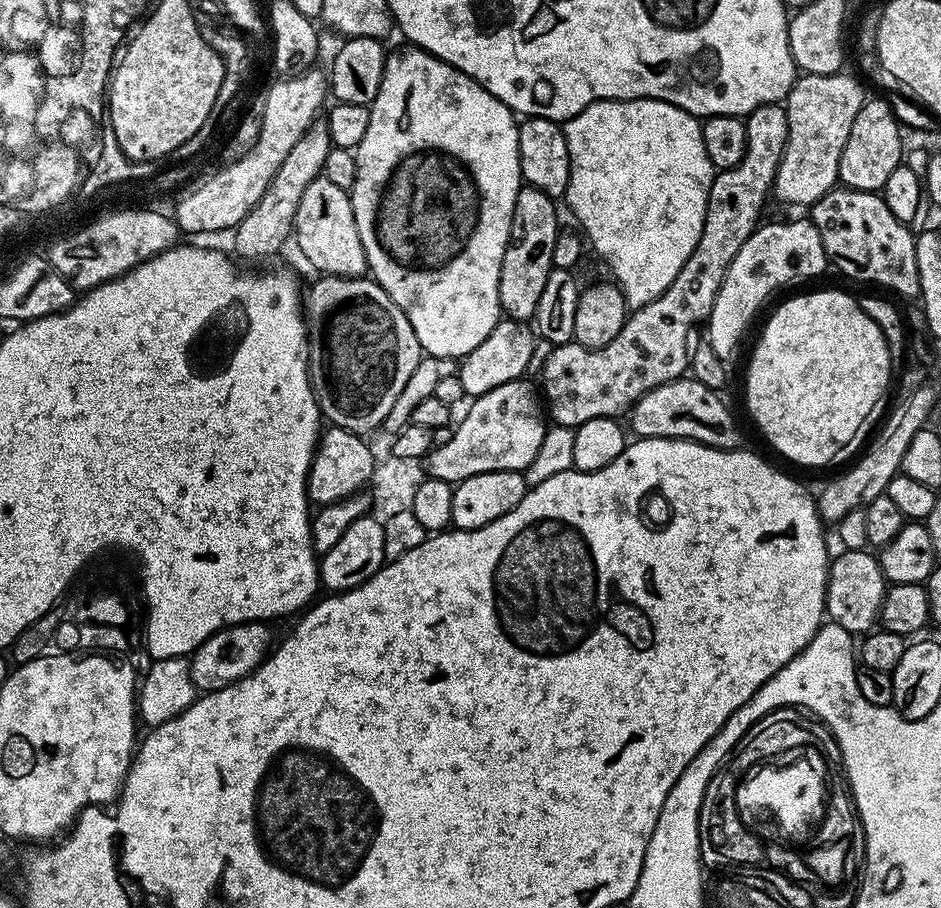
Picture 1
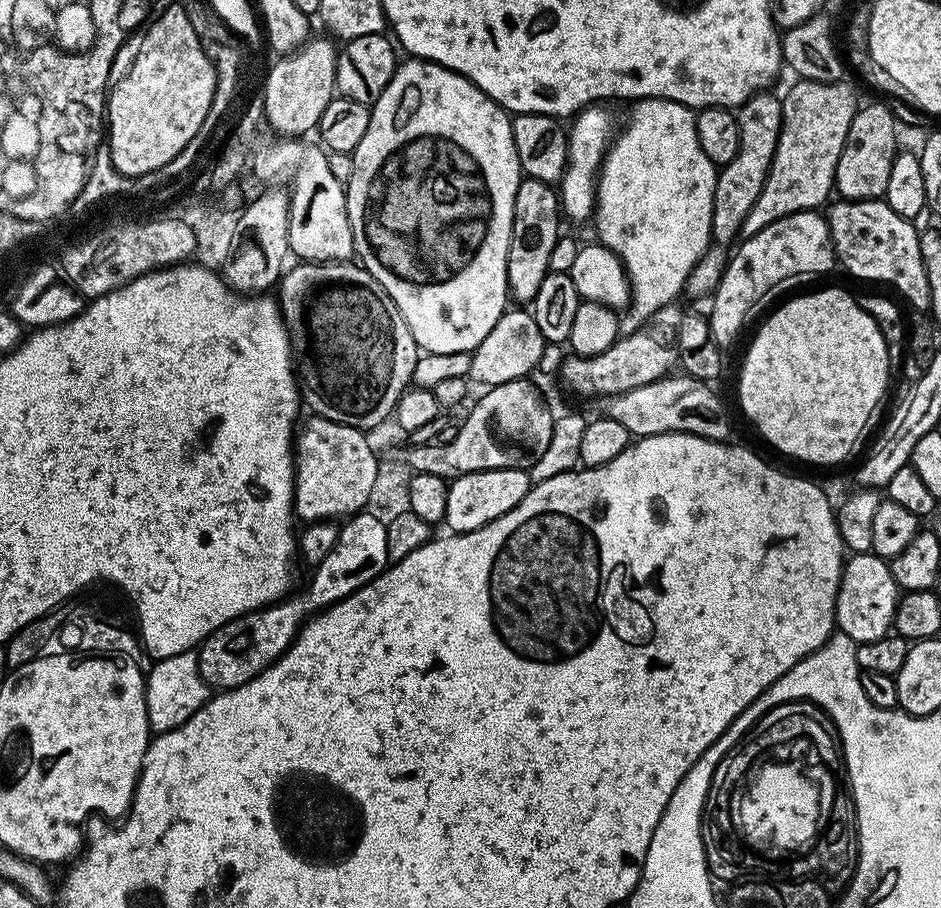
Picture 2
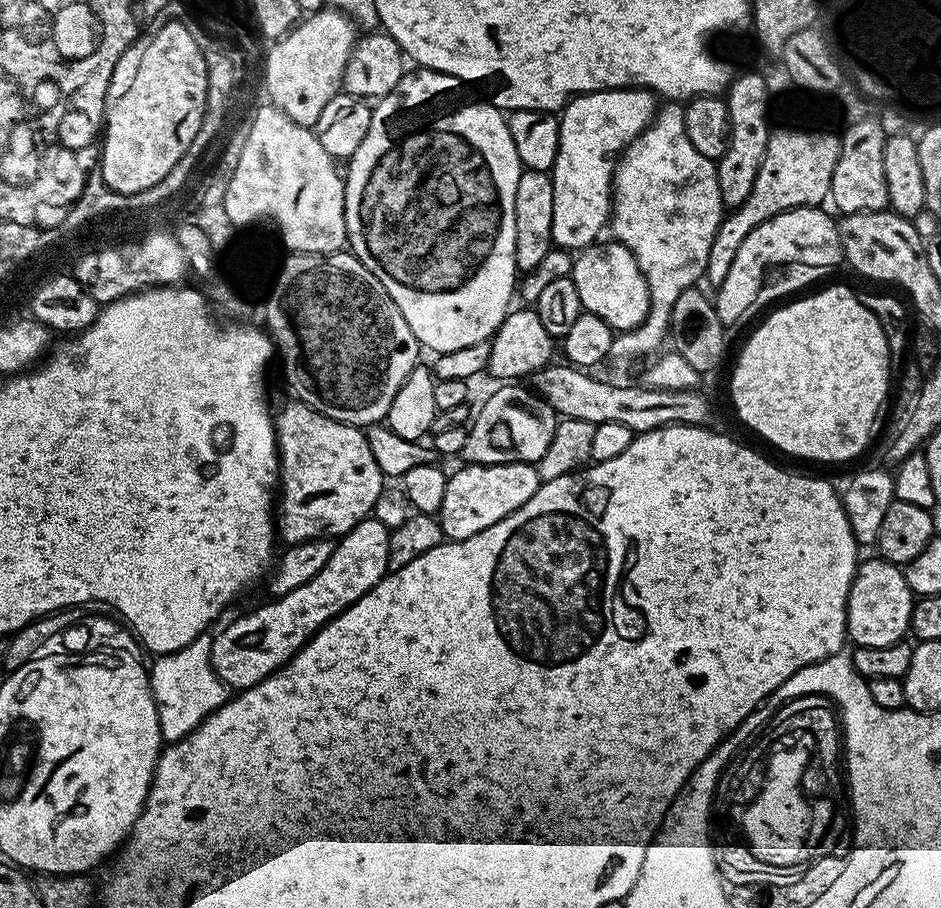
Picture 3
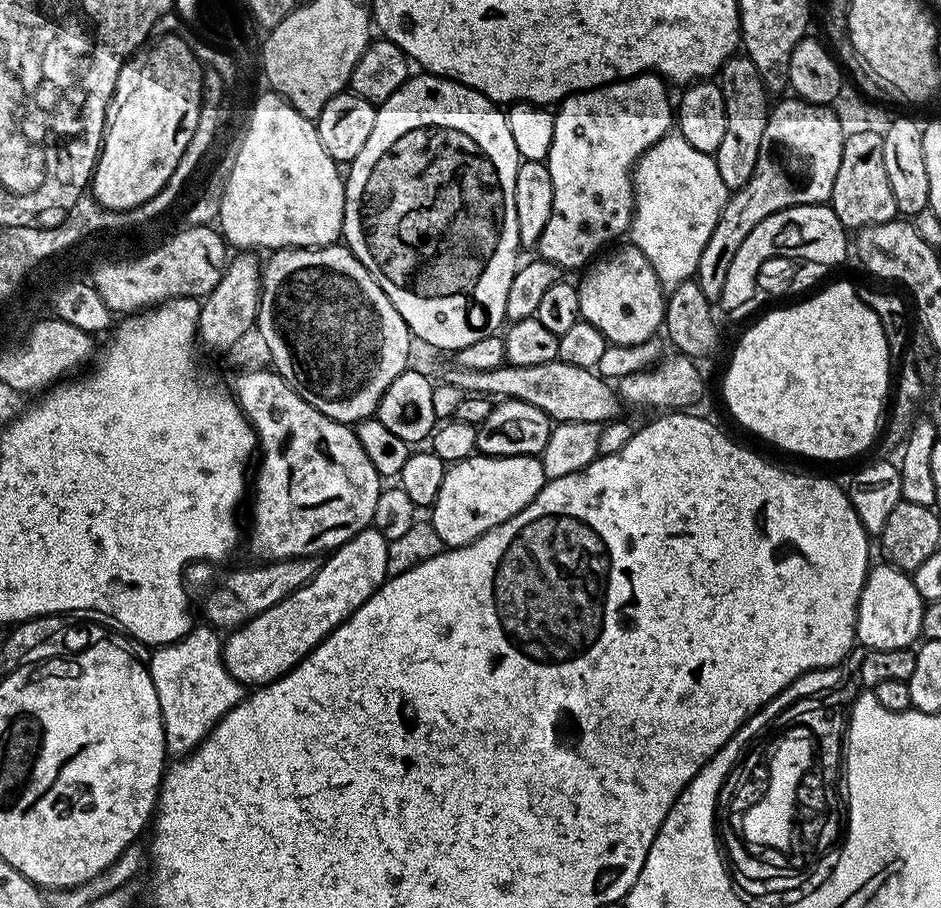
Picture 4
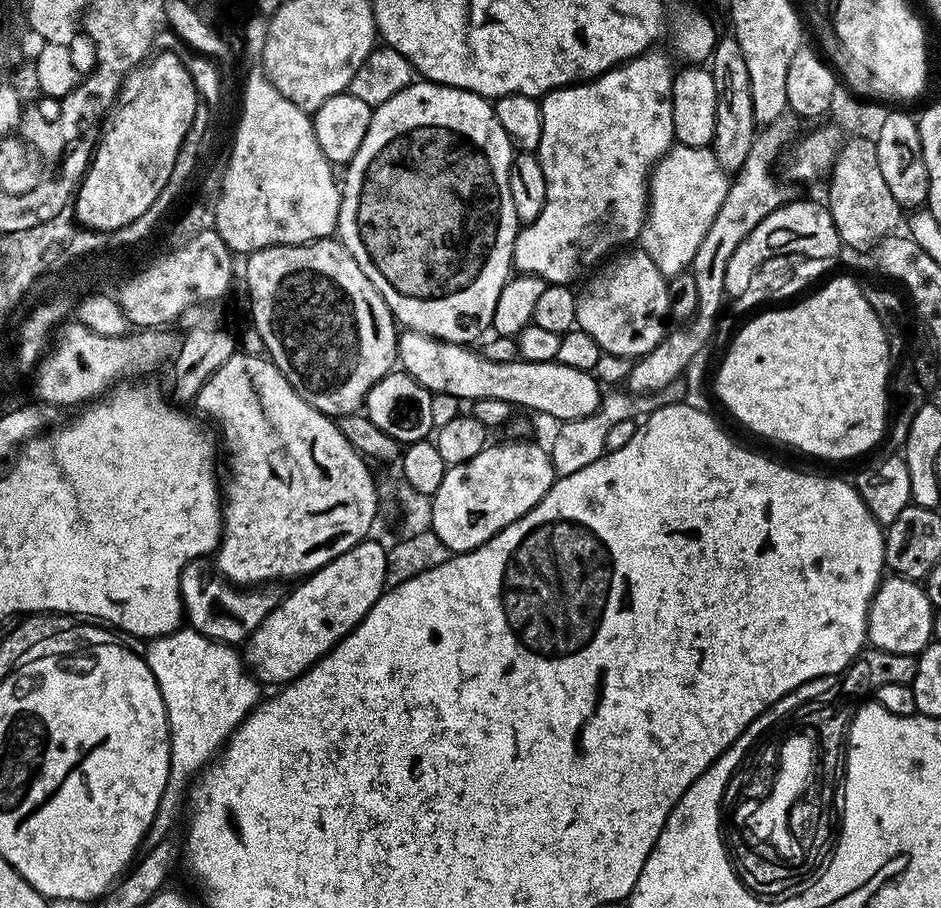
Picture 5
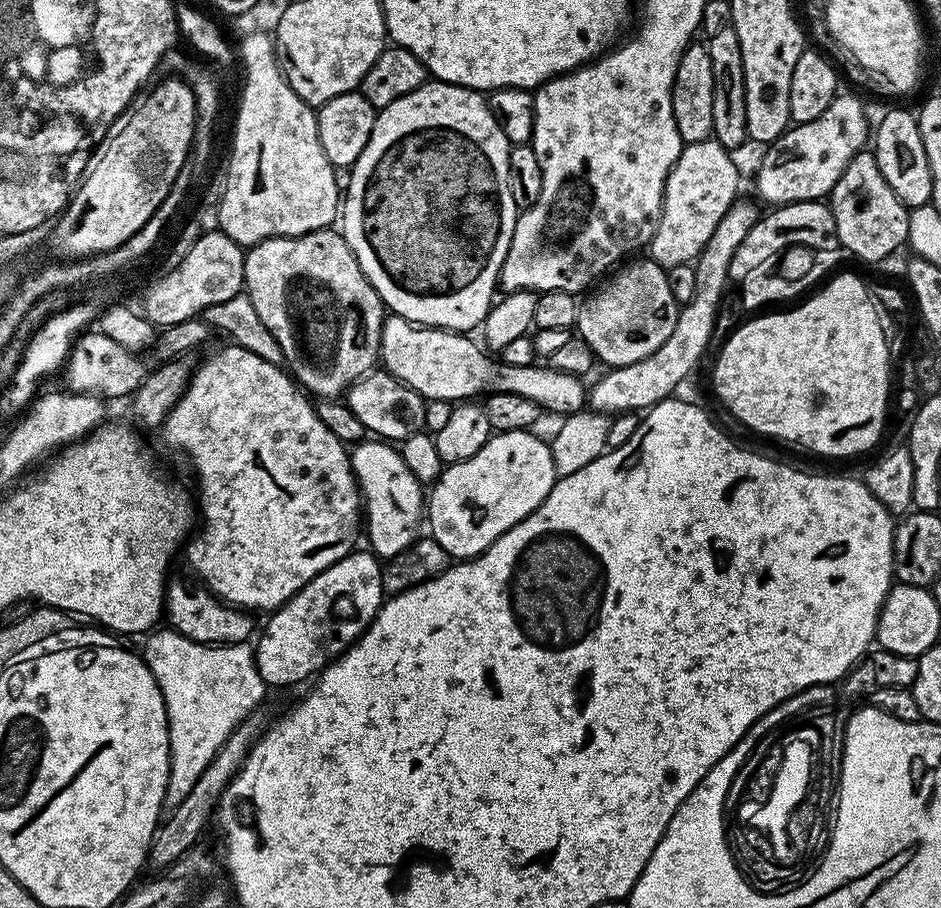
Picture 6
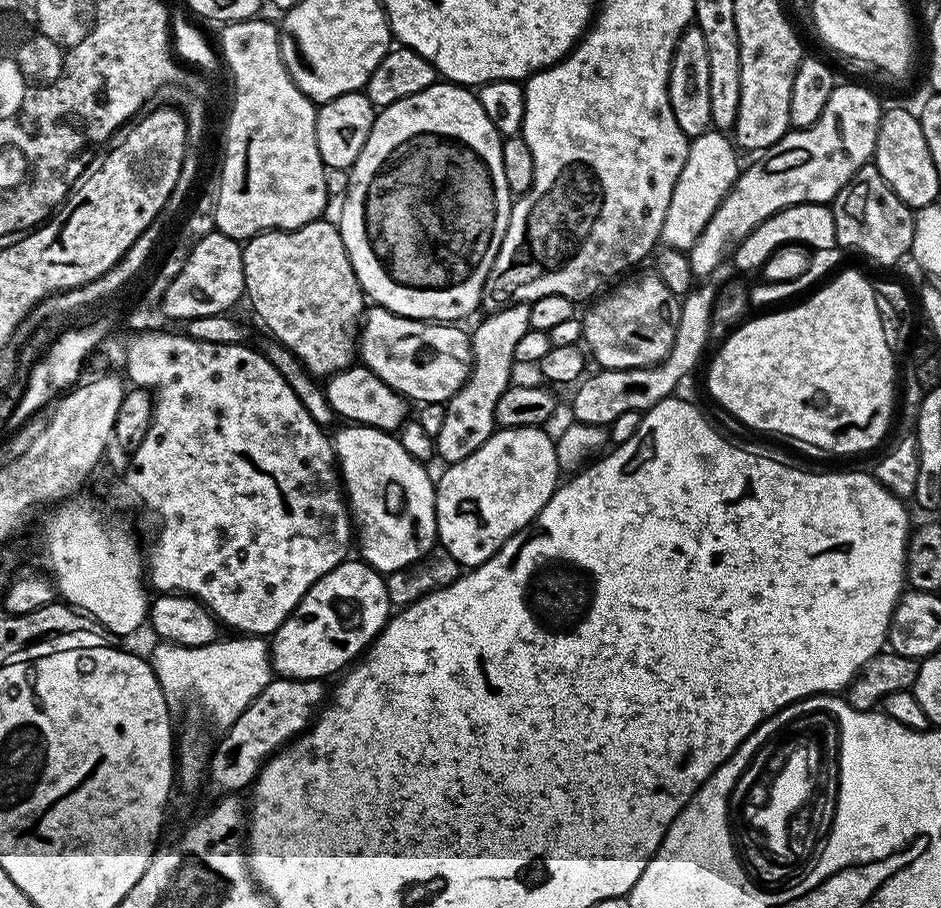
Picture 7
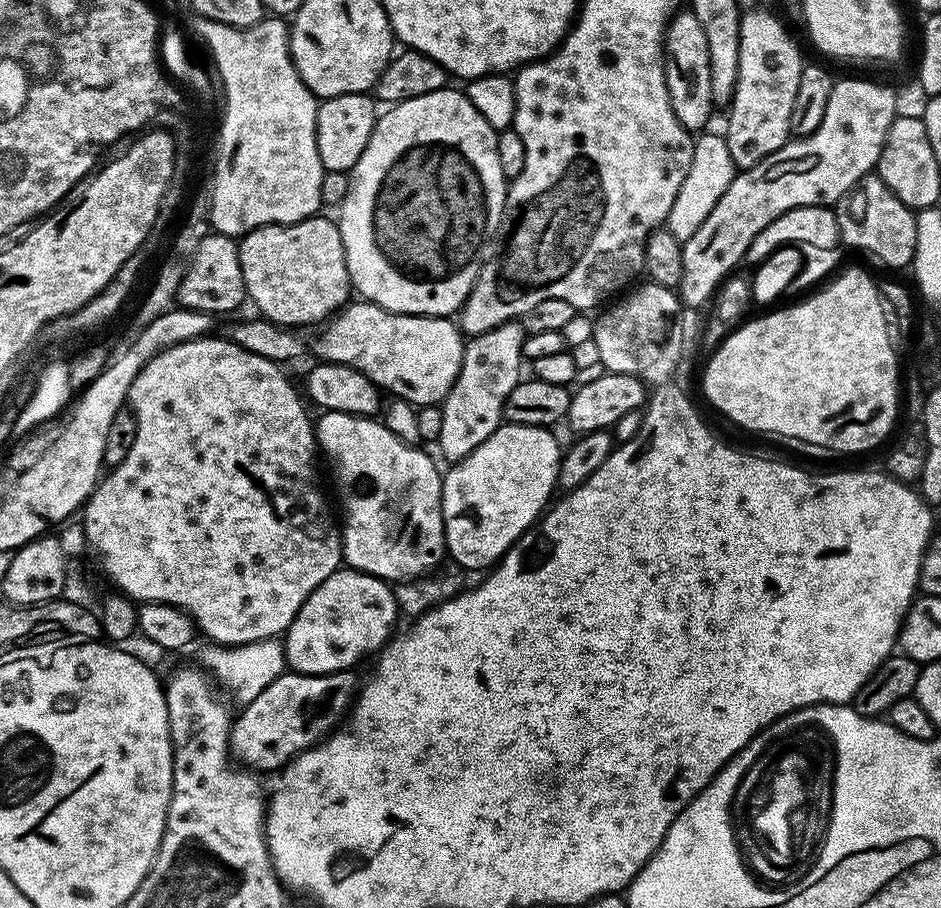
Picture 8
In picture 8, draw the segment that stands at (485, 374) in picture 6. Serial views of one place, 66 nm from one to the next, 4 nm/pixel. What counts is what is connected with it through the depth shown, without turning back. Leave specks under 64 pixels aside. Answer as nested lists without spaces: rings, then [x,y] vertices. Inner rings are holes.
[[[349,302],[319,329],[312,348],[321,361],[345,364],[364,372],[376,387],[413,406],[439,405],[450,394],[458,378],[464,357],[465,337],[451,319],[443,316],[405,316],[403,312],[388,312],[371,302]]]

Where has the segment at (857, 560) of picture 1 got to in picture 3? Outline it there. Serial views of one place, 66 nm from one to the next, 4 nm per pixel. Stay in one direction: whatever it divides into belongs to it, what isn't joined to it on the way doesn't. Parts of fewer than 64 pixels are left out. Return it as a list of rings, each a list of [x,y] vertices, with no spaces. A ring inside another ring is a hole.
[[[881,558],[861,559],[856,565],[846,602],[847,639],[858,648],[896,644],[909,635],[913,603],[914,597],[901,565]]]

